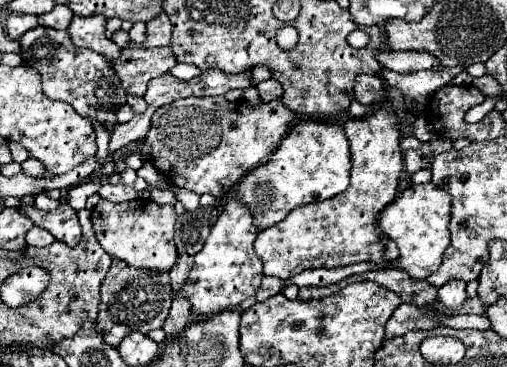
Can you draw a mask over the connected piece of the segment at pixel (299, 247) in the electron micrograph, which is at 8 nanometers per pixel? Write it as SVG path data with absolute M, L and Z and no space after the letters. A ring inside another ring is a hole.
M375 109L363 119L345 123L345 135L351 149L351 185L347 191L323 203L293 209L279 225L259 231L255 253L263 261L263 273L289 279L305 269L347 267L361 261L389 267L385 261L385 245L381 243L377 217L395 199L399 177L403 173L403 153L399 149L401 131L395 113Z

